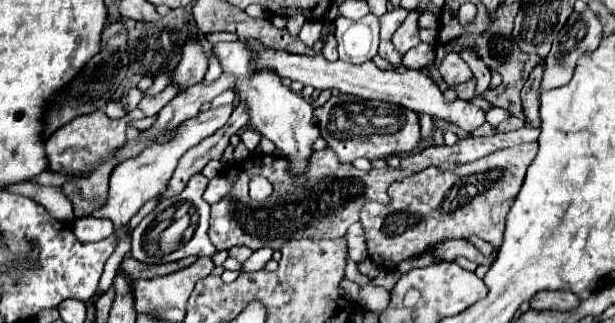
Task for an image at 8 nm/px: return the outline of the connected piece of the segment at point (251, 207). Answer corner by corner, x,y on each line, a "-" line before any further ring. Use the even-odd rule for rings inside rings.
523,127
519,131
509,131
509,133
495,133
491,137
463,137
459,139
457,145
453,147
447,147
447,145
441,145
441,147
427,147
419,153
411,153
407,157
401,159
401,165
397,169
393,167
385,167
385,169
371,169
371,171
359,171
355,169
353,165
345,165
337,159
337,155
333,155
331,149
323,149
323,151
315,151
311,161
309,161
309,169
299,175
299,177
293,177
289,171
287,171
287,161
279,155
263,155
263,153
251,153
247,159
243,161
237,161
235,165
223,169
221,175
225,175
231,183
233,183
233,189
229,191
229,195
225,195
225,199
221,199
219,203
211,205
211,227
209,227
209,239
211,243
215,245
217,251
223,251
223,249
231,249
235,245
245,245
253,251
269,245
271,249
281,249
289,239
313,239
313,241
321,241
321,239
337,239
337,237
343,237
347,227
353,225
355,221
359,221
359,211
361,207
367,203
367,201
389,201
387,197
387,187
395,181
401,181
413,173
419,173
427,167
439,167
439,169
453,169
455,165
459,163
471,163
475,159
481,159
485,155
491,155
493,151
499,151
499,149
505,149
505,147
513,147
513,145
521,145
521,143
527,143
527,141
537,141
539,139
539,127
-
253,175
263,175
271,181
273,185
273,195
261,205
261,203
253,203
247,195
247,183

